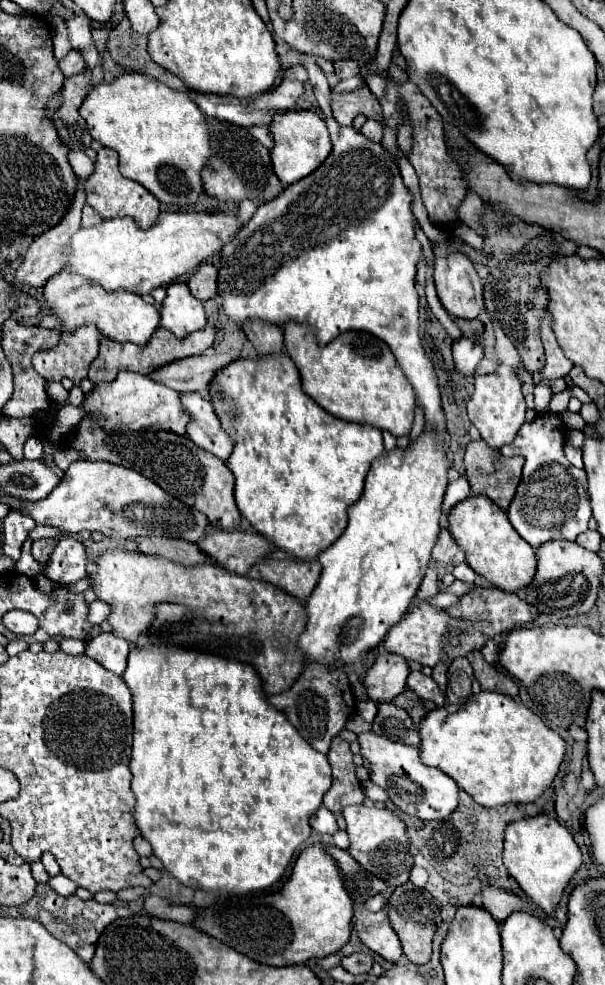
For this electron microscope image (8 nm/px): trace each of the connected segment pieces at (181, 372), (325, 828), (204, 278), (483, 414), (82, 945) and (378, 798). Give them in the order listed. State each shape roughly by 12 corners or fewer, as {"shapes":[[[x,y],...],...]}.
{"shapes":[[[238,350],[192,356],[150,378],[178,392],[204,392]],[[320,806],[310,826],[322,836],[338,832],[336,816]],[[200,264],[186,280],[192,296],[216,296],[216,268]],[[514,370],[476,376],[468,418],[492,446],[510,444],[526,402]],[[38,884],[12,916],[40,920],[90,962],[102,930],[128,906],[58,896]],[[364,782],[364,794],[374,802],[388,802],[388,794],[374,782]]]}

